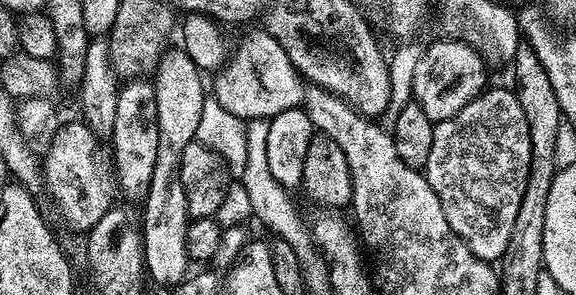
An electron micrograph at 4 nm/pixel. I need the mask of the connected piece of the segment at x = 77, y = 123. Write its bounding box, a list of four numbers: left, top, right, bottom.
[43,118,117,234]

